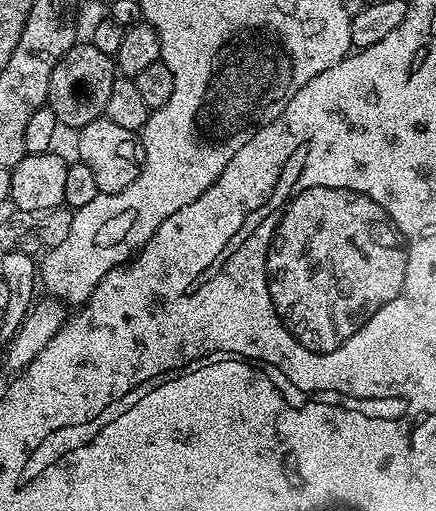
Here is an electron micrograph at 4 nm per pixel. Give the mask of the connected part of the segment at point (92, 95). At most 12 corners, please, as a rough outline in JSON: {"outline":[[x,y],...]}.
{"outline":[[80,41],[53,68],[47,105],[76,128],[104,117],[114,57]]}

